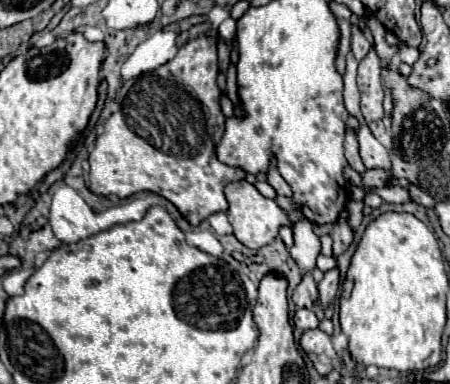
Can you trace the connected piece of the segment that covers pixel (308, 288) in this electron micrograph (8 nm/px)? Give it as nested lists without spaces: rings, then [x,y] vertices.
[[[304,273],[302,281],[296,285],[296,289],[292,291],[292,301],[296,307],[306,307],[312,309],[314,301],[318,299],[318,287],[316,281],[312,277],[312,273]]]

